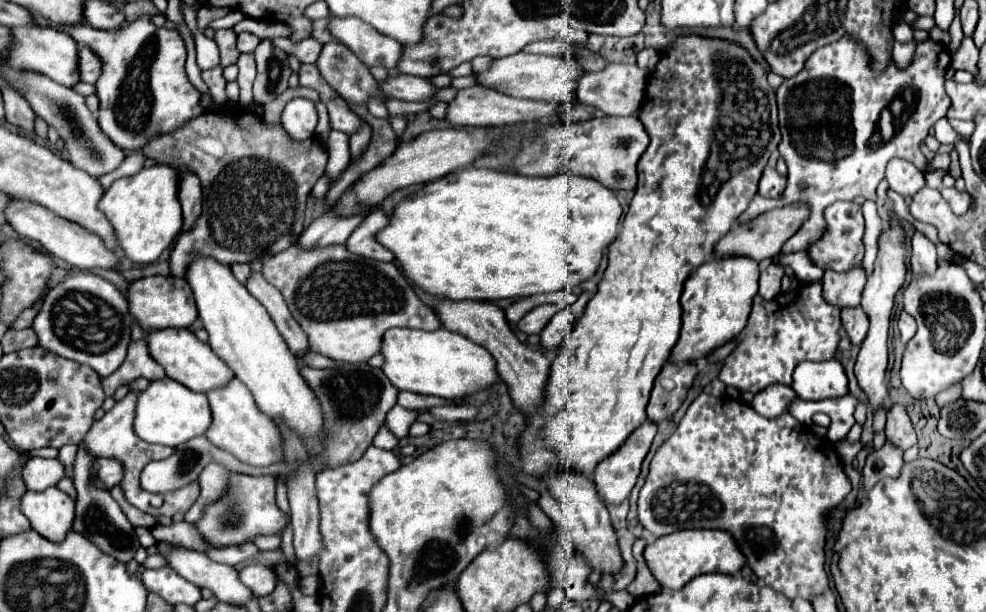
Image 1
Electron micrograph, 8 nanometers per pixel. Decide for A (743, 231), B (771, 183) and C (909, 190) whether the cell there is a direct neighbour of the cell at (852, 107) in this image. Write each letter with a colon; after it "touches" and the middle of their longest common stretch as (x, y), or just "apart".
A: touches (781, 207)
B: touches (774, 197)
C: touches (902, 159)

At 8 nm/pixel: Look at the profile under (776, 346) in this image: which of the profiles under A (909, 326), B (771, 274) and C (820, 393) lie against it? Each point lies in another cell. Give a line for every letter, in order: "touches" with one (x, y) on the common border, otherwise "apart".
A: apart
B: touches (769, 299)
C: touches (807, 360)

